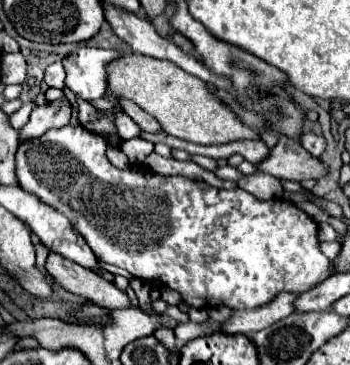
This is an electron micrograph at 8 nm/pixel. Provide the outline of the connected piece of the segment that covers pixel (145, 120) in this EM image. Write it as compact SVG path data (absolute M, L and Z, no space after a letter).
M122 99L120 105L122 105L124 113L130 115L130 117L138 123L138 127L140 127L142 131L146 131L146 133L164 133L162 127L160 127L160 123L158 123L154 117L150 117L146 111L142 111L138 105L134 105L132 101Z

